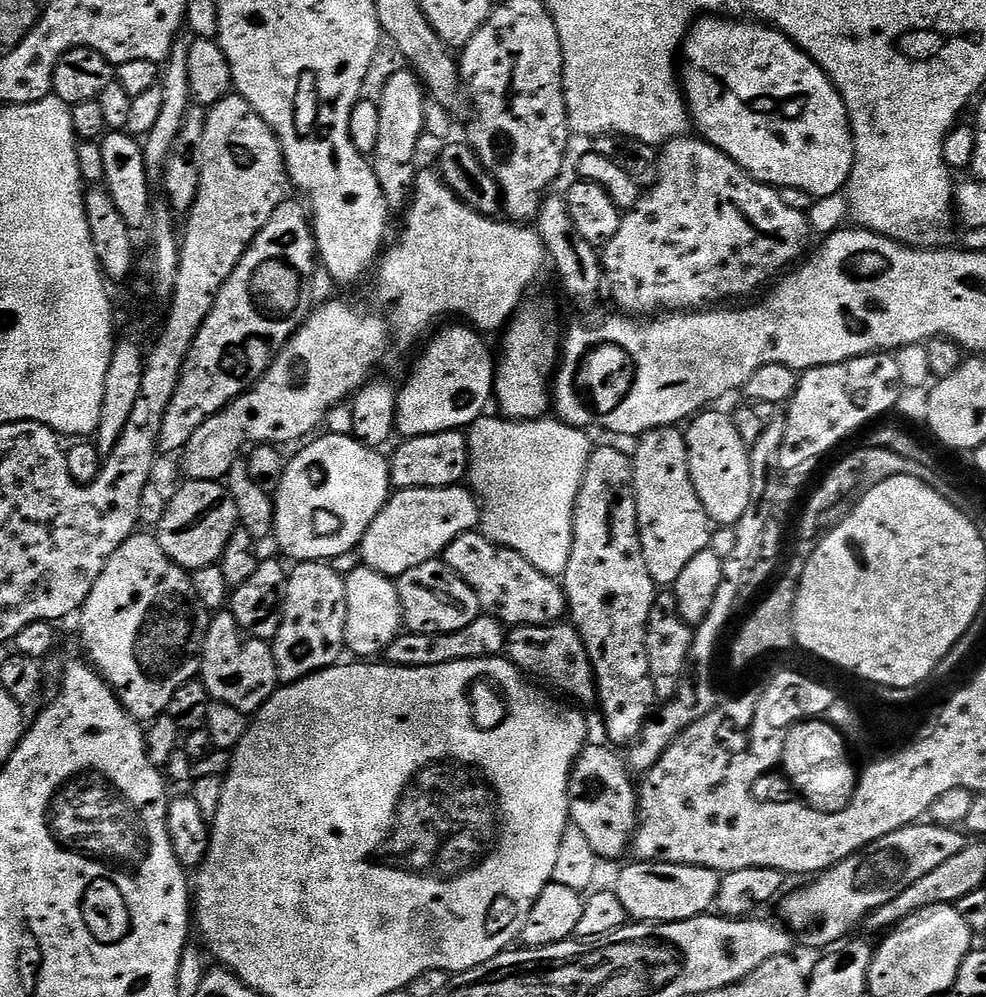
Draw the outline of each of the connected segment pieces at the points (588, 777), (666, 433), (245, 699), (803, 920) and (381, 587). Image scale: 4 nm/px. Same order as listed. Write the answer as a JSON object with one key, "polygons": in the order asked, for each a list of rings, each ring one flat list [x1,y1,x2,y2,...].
{"polygons":[[[585,747,579,760,572,767,568,786,570,820,594,846,601,861,616,860,624,851,633,847,640,818,640,797,637,785,632,785,633,773,626,767,626,760,611,747]],[[679,427,653,428,635,441,632,473,638,506,638,530,646,570,657,586,675,585,690,558,709,551,714,525,690,478,688,442]],[[231,610,217,611,208,621,204,654,200,657,199,679,213,701,234,706,234,710,255,714,278,691,271,643,249,638,238,626]],[[931,822,907,824,905,828,878,838,828,871,819,873,808,882,813,884,797,892,789,891,779,901,779,919,795,933,799,943,801,940,808,948,824,950,835,946,851,933,848,931,855,924,857,927,870,913,878,910,878,906,886,906,886,902,898,898,902,890,914,886,918,878,930,874,930,870,938,870,942,862,954,858,954,854,969,842,969,837,959,827,944,828]],[[357,566,352,573,347,573,344,585,346,586,346,634,344,643,349,653,353,652,356,658,376,658,379,654,387,653,390,642,401,635,404,622,404,608,400,605,400,595,396,589,397,581,373,568]]]}

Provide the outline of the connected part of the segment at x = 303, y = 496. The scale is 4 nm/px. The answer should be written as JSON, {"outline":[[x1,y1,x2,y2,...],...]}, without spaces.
{"outline":[[351,434,319,436,308,442,313,444,305,443,305,448,293,460,291,457,285,463,282,486,274,494,274,540,284,547,285,554,292,562,336,562,339,556,346,555,351,548,353,551,366,534,370,522,374,522,376,515,383,510,394,488,390,460,387,455,383,456,383,451,368,448]]}

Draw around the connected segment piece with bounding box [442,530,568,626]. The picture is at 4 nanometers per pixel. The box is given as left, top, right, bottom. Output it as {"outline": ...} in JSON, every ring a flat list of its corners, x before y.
{"outline":[[483,531,467,532,454,538,442,559,471,586,474,594,478,594,481,609,487,615,497,616,505,626,554,624,565,619,568,596,563,583,535,568,522,554,496,544]]}

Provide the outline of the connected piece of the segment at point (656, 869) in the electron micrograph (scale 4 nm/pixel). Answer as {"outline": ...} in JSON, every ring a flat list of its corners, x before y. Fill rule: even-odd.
{"outline":[[635,863,621,870,614,885,616,895,633,921,669,924,703,916,715,905,721,873,715,872,713,868,689,864]]}

